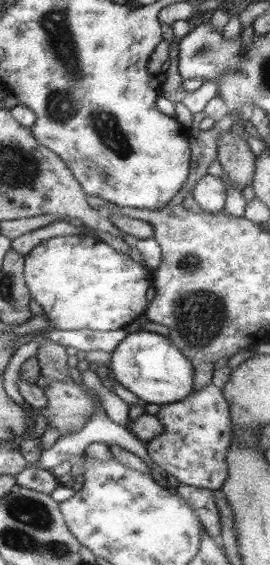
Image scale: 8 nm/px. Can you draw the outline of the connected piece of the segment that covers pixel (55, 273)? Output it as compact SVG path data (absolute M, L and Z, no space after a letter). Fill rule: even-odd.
M80 232L40 241L24 256L23 273L29 295L42 308L43 317L49 319L48 324L51 330L124 330L144 314L144 309L148 305L146 289L148 289L150 279L146 275L146 269L134 262L128 254L114 251L96 235L88 236Z

